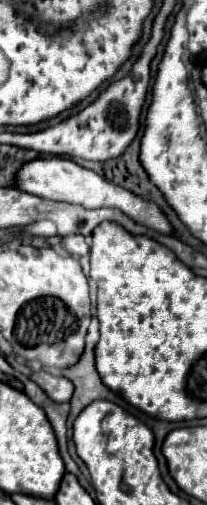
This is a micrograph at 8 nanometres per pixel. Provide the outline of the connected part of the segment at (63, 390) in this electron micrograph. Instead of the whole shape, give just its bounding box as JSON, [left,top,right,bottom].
[31,370,73,402]

